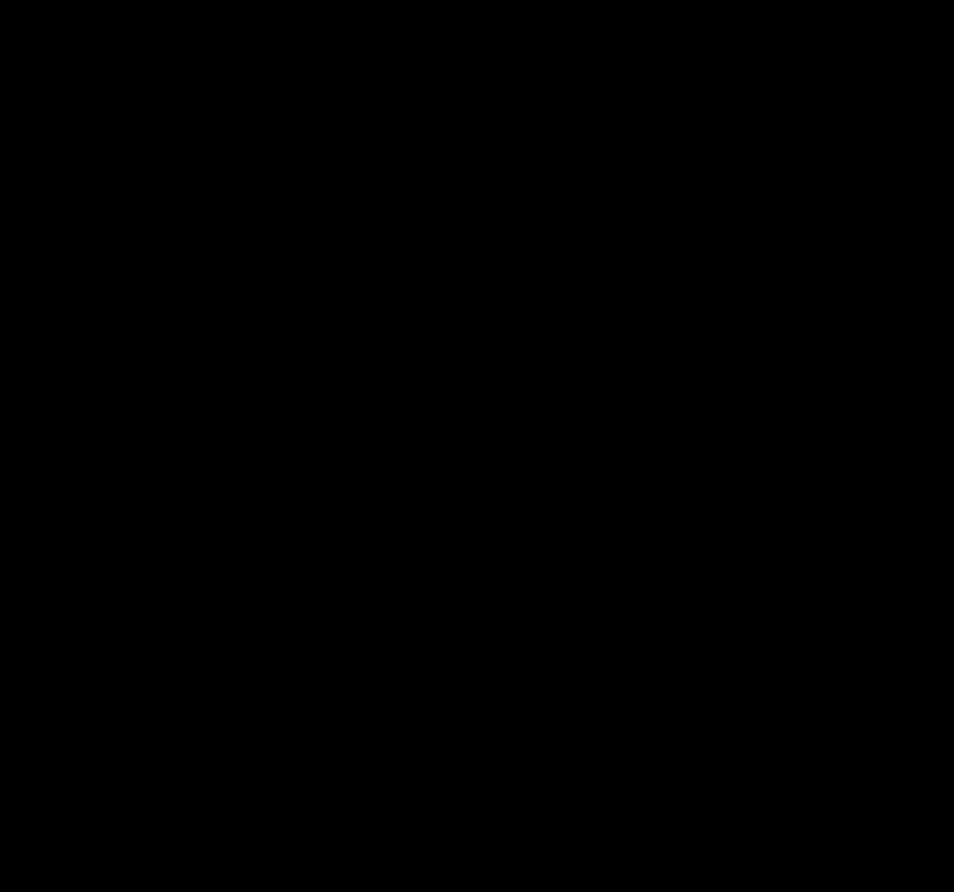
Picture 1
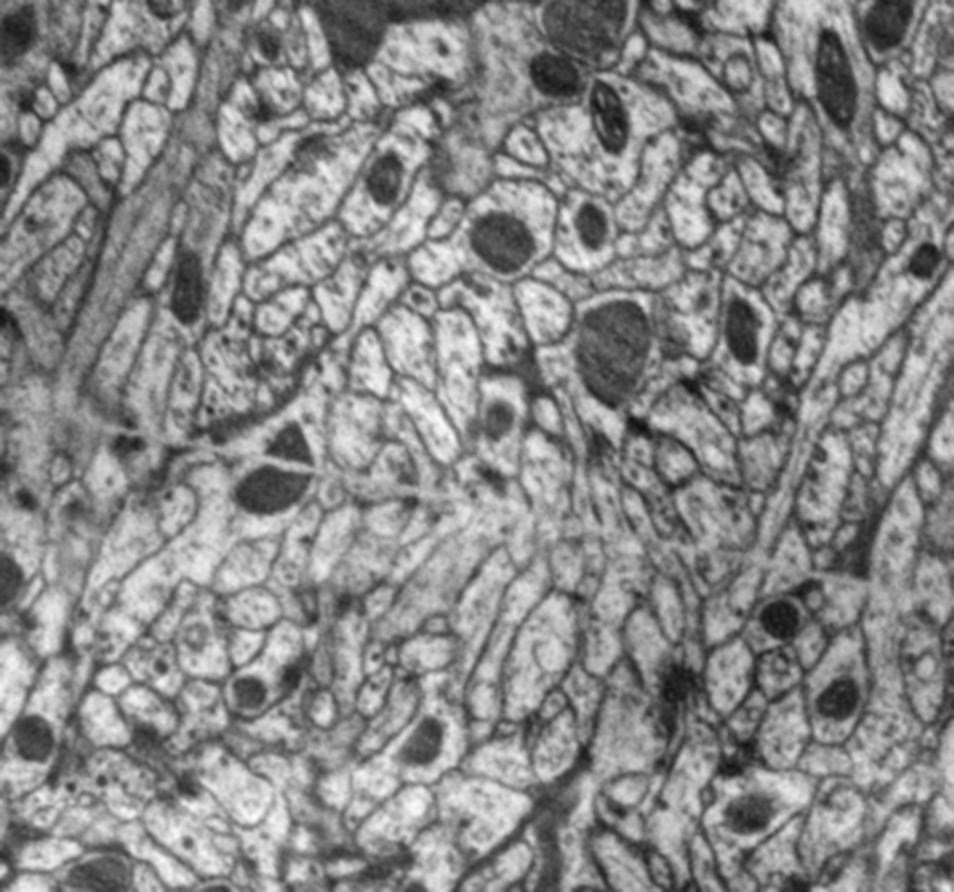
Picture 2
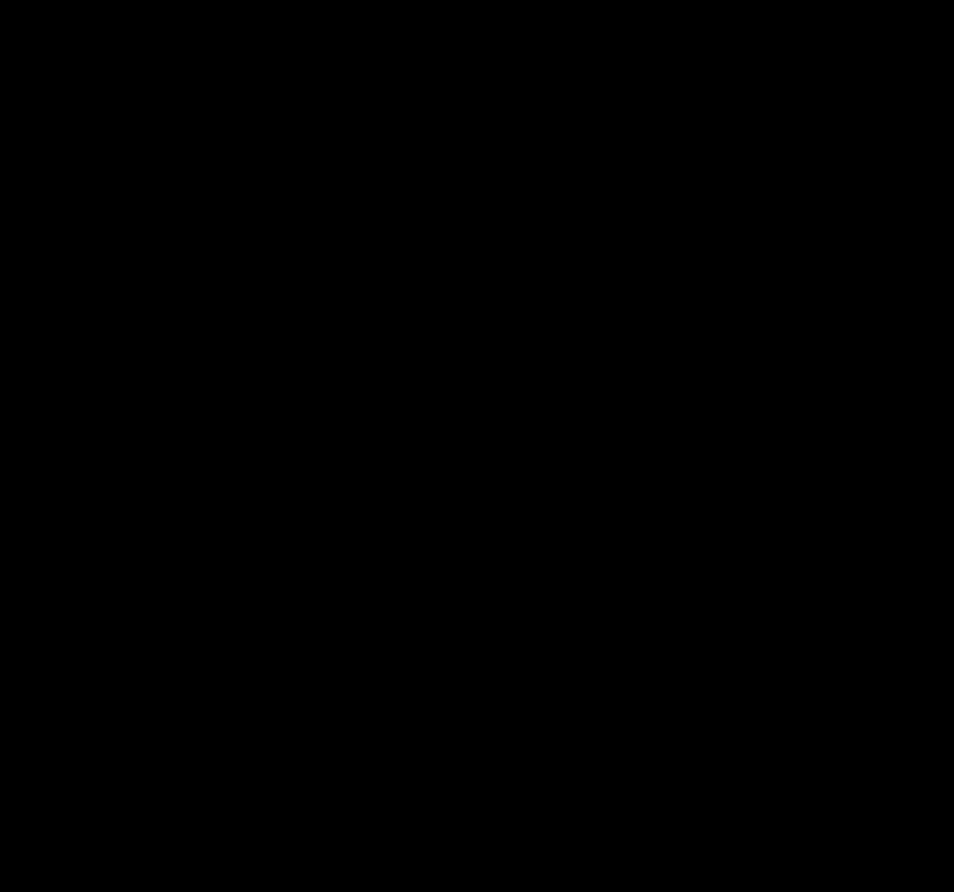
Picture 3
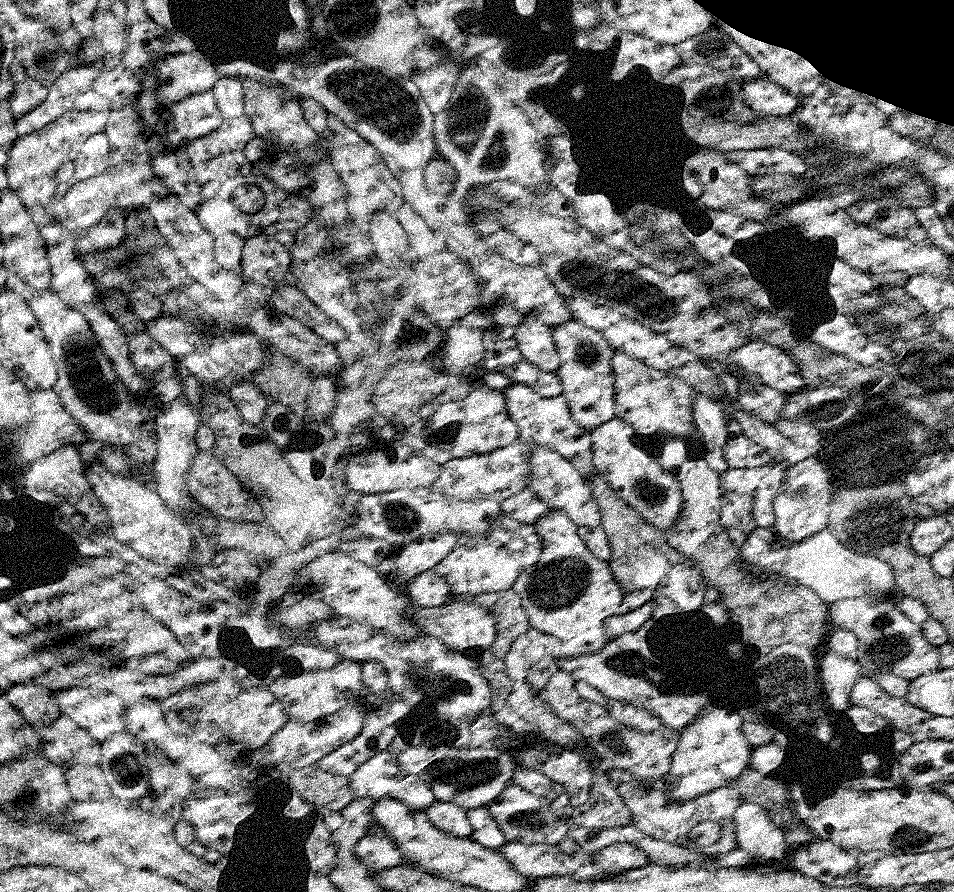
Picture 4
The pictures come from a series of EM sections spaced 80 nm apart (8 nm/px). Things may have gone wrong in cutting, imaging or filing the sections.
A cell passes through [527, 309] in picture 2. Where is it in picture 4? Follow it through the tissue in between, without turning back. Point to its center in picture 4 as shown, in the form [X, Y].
[465, 627]

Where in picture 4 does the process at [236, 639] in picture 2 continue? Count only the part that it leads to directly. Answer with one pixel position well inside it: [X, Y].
[226, 246]

